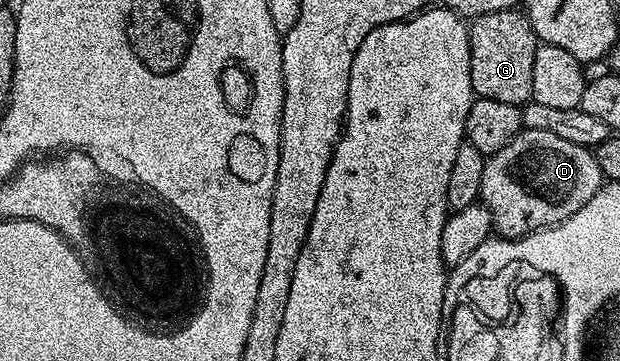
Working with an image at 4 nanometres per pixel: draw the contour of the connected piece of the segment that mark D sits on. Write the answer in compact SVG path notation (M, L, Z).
M522 128L501 151L486 158L479 201L489 211L494 232L504 239L514 239L569 219L604 184L601 167L588 146L557 139L550 131Z

